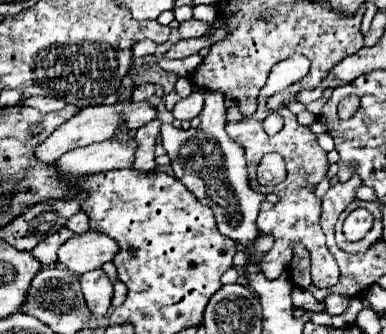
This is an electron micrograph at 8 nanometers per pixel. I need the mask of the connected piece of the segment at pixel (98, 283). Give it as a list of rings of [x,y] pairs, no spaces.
[[[92,270],[80,276],[80,286],[84,300],[96,318],[102,318],[108,312],[112,298],[112,282],[104,270]]]

